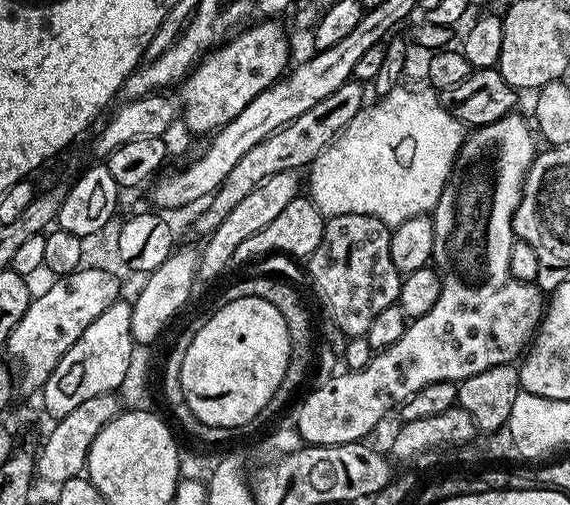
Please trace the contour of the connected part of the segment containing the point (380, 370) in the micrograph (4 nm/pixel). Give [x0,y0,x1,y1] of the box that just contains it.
[295,112,547,446]

